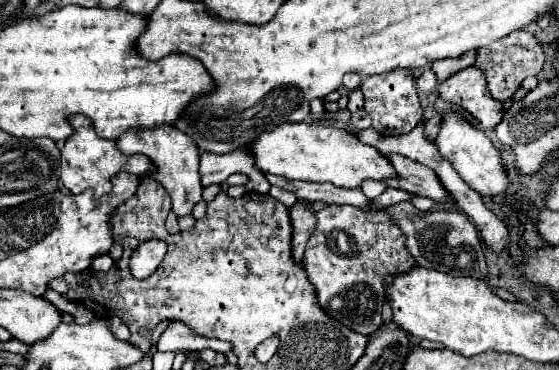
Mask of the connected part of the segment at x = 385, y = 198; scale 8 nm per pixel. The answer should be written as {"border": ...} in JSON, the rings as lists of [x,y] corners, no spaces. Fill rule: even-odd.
{"border":[[[387,188],[387,192],[383,192],[381,196],[377,196],[375,200],[373,200],[373,206],[375,206],[375,210],[377,208],[389,208],[389,206],[395,206],[397,202],[401,202],[401,200],[409,200],[409,192],[403,192],[403,190],[397,190],[397,188]]]}

